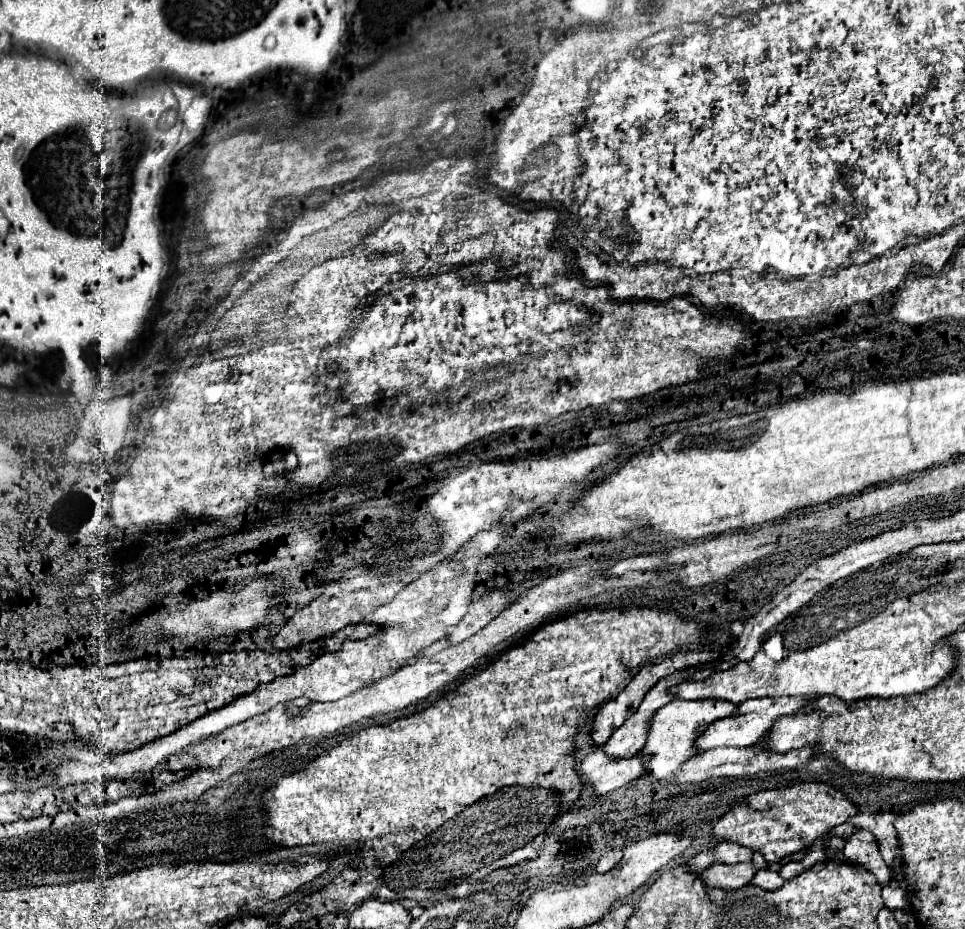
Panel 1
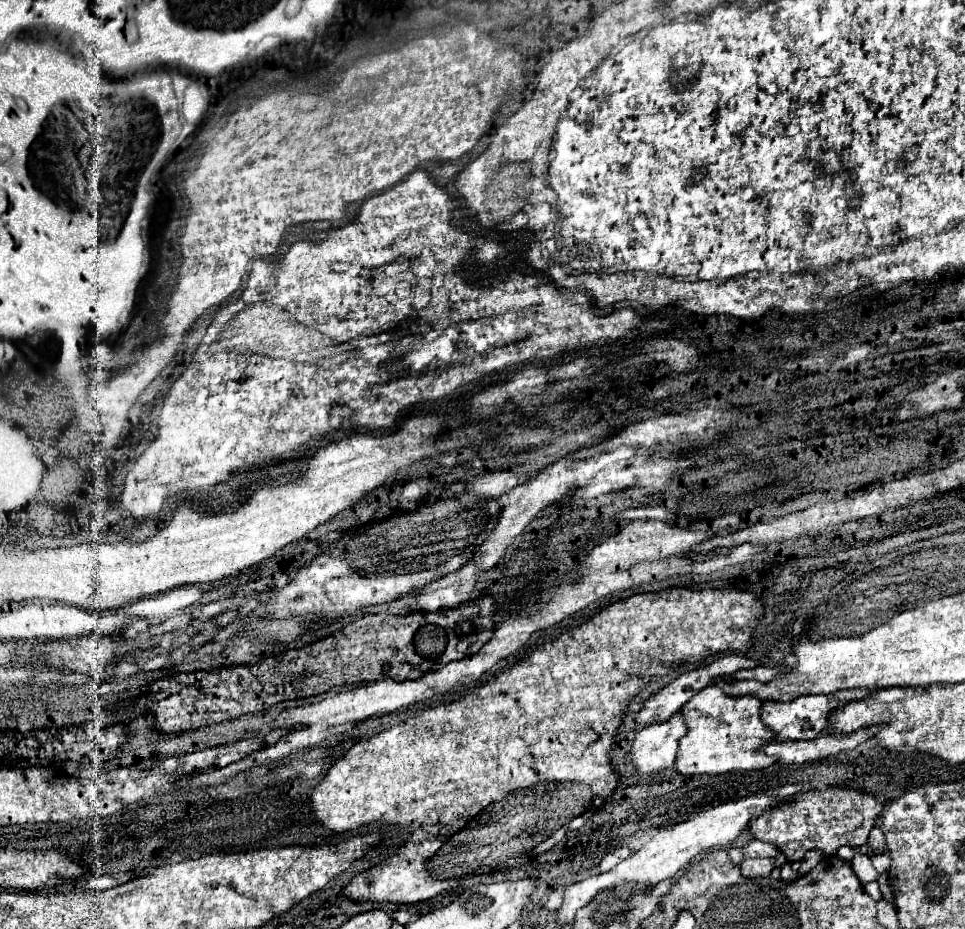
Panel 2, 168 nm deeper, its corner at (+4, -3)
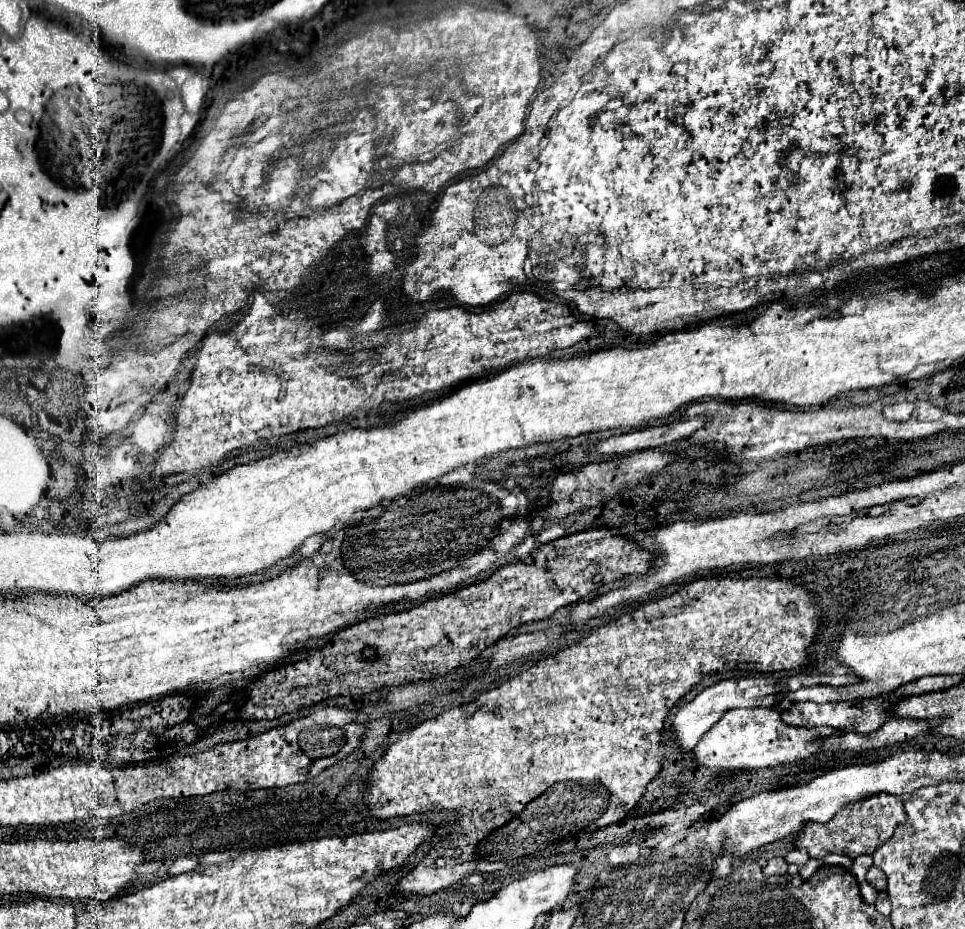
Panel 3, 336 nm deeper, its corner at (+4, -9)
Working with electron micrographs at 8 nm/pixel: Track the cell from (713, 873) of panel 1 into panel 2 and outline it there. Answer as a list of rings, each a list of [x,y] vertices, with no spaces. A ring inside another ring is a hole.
[[[746,859],[740,865],[744,877],[768,877],[774,867],[772,859]]]

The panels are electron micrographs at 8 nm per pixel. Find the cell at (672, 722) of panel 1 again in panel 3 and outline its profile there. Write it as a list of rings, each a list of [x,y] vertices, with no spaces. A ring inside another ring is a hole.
[[[768,707],[732,709],[694,747],[696,761],[718,769],[764,769],[788,761],[800,761],[820,751],[820,739],[840,733],[830,727],[792,727],[780,719],[780,711]]]

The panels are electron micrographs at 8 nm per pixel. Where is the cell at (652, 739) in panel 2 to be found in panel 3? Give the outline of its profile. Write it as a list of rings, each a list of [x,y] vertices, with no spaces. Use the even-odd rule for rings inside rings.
[[[774,673],[770,677],[740,677],[740,679],[724,679],[708,689],[704,689],[700,695],[694,697],[694,701],[678,707],[678,713],[672,717],[672,727],[666,731],[668,735],[674,735],[678,743],[690,751],[696,747],[696,743],[702,739],[702,735],[722,719],[724,711],[738,709],[738,707],[774,707],[778,711],[786,711],[788,691],[796,691],[800,687],[808,685],[848,685],[856,683],[856,675],[820,675],[820,673]]]

